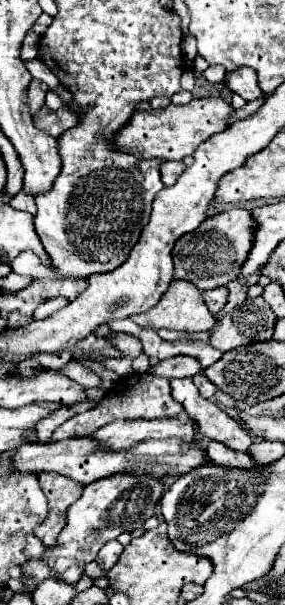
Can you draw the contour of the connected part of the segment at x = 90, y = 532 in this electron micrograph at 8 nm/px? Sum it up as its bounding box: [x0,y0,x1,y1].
[21,473,163,587]

